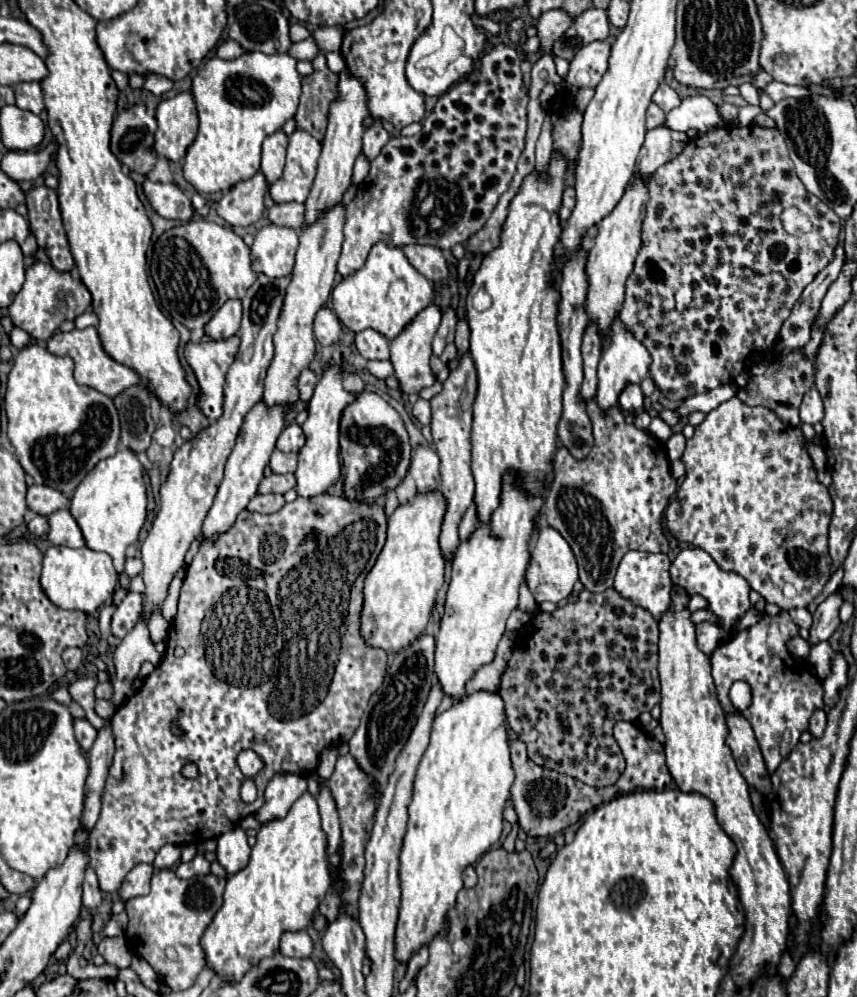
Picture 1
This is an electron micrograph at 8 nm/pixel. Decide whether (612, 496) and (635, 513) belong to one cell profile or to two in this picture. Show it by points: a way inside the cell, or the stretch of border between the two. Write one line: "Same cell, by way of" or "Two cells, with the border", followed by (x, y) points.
Same cell, by way of (609, 504), (621, 526)

